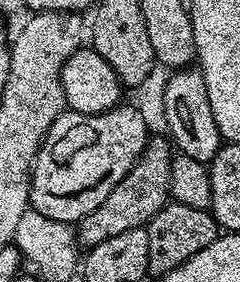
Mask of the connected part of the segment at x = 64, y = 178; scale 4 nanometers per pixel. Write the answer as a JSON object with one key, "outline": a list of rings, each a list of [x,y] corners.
{"outline":[[[115,107],[107,113],[63,111],[59,114],[43,139],[30,175],[30,203],[35,211],[48,219],[76,223],[88,215],[88,211],[96,211],[96,207],[112,195],[112,187],[116,187],[116,183],[120,183],[120,179],[124,179],[124,175],[128,175],[130,168],[141,159],[148,140],[141,111],[122,108]]]}

